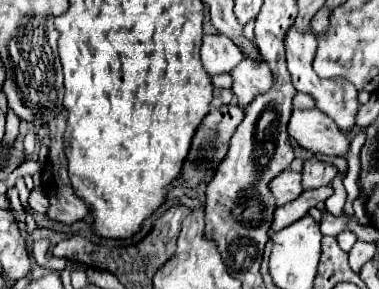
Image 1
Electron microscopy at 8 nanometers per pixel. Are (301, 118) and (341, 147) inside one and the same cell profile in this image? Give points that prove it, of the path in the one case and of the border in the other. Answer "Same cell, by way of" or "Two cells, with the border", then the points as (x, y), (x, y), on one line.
Same cell, by way of (317, 136)

